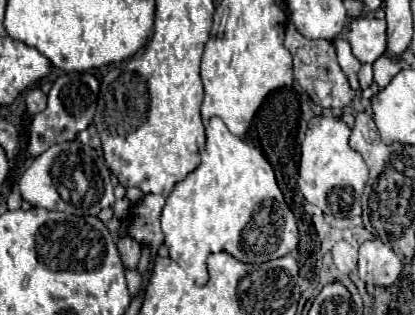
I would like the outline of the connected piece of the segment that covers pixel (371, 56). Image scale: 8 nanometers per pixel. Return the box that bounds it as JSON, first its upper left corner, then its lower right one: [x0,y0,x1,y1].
[347,16,385,64]

